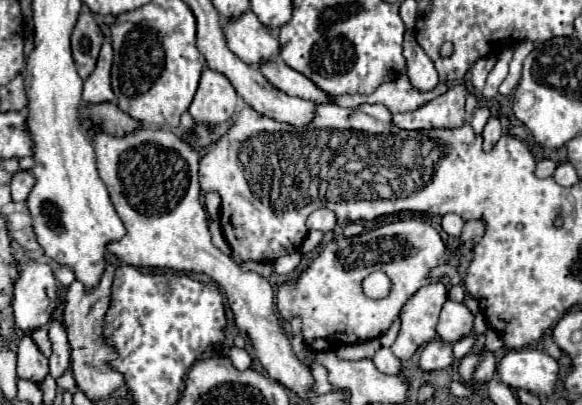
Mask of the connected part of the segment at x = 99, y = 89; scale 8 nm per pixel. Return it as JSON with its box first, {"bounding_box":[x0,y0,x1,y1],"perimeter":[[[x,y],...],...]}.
{"bounding_box":[83,39,117,105],"perimeter":[[[105,39],[97,67],[95,67],[93,75],[89,75],[89,79],[83,83],[83,101],[85,103],[97,105],[97,103],[115,103],[117,101],[117,97],[111,91],[111,81],[109,81],[111,61],[113,61],[113,49],[111,49],[109,39]]]}

